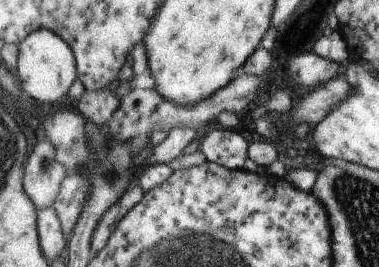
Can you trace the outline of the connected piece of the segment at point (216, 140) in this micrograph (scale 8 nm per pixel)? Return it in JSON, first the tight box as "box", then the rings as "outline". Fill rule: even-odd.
{"box":[196,129,250,170],"outline":[[[210,129],[197,139],[196,149],[205,157],[206,162],[221,165],[229,170],[240,170],[247,158],[250,138],[246,134]]]}

